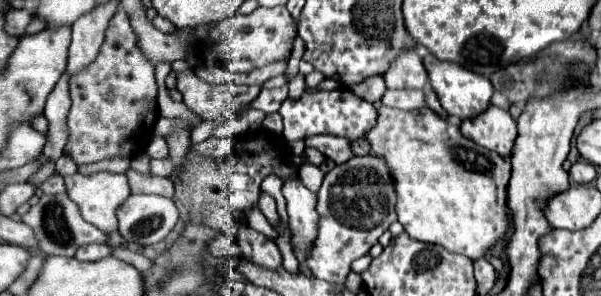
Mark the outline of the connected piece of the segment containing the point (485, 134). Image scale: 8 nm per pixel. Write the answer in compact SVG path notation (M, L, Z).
M494 104L480 116L472 120L464 120L460 128L466 138L474 140L482 148L498 152L504 158L512 154L518 136L516 120L508 114L508 110L502 110Z

